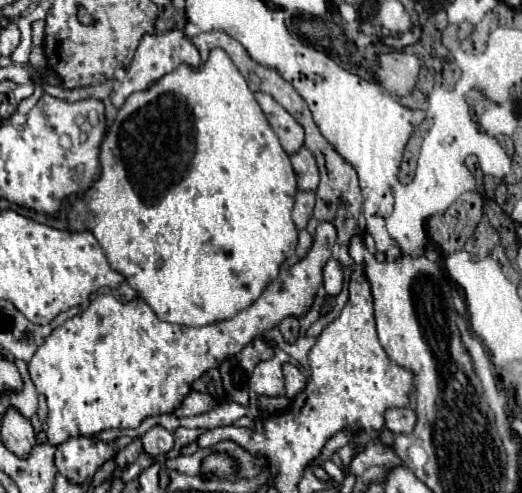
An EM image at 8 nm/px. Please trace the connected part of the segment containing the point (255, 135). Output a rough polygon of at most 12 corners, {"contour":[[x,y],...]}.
{"contour":[[222,48],[134,92],[72,202],[160,320],[296,252],[290,156]]}

